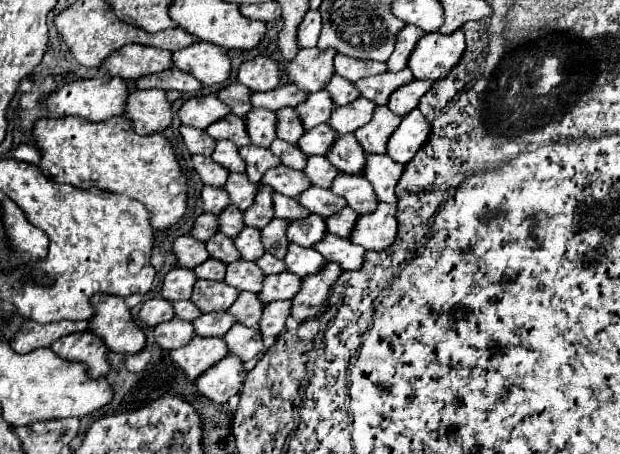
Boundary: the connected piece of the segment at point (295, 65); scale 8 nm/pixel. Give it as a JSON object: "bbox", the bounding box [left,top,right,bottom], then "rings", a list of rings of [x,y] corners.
{"bbox":[285,48,335,92],"rings":[[[301,48],[295,60],[291,60],[285,68],[287,80],[297,84],[301,90],[319,92],[327,86],[329,78],[335,74],[333,58],[335,50],[317,50],[317,48]]]}

